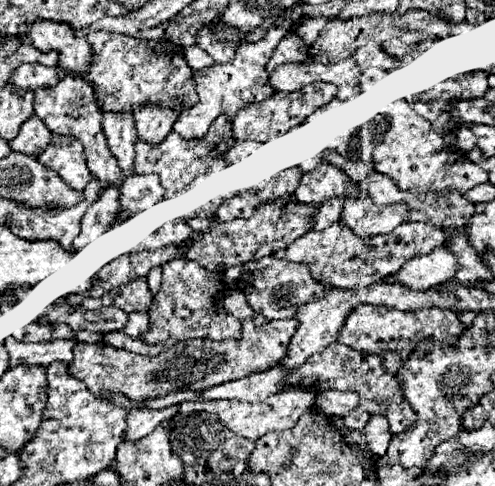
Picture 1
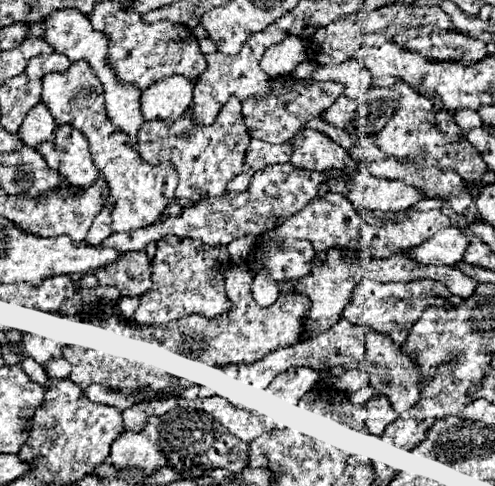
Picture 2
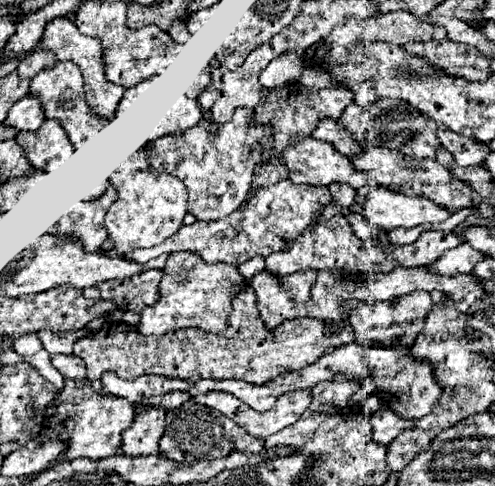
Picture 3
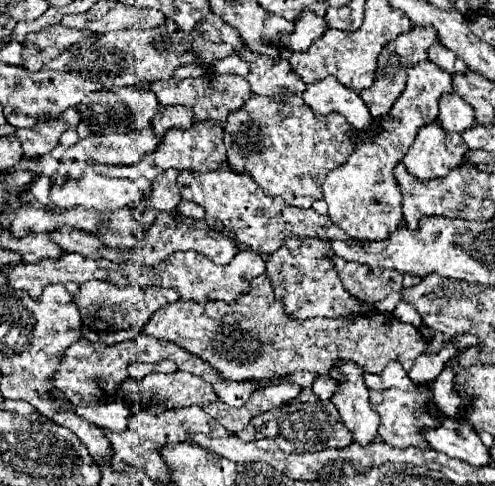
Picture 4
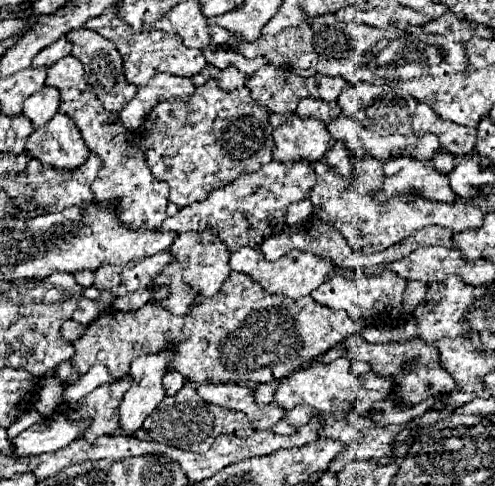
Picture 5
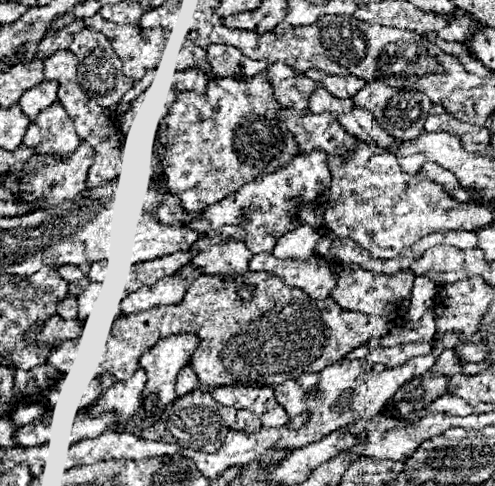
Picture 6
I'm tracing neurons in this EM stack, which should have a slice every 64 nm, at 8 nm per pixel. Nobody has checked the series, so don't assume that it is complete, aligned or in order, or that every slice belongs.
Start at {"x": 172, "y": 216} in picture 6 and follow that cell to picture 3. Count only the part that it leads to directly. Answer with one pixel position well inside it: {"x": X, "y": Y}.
{"x": 148, "y": 210}

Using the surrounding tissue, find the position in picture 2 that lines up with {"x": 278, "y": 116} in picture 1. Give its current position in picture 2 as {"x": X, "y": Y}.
{"x": 286, "y": 117}

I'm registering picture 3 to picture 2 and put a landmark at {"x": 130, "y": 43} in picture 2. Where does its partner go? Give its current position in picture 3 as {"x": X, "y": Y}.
{"x": 115, "y": 53}

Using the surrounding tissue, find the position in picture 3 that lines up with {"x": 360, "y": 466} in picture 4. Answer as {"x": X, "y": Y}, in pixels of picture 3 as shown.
{"x": 140, "y": 471}

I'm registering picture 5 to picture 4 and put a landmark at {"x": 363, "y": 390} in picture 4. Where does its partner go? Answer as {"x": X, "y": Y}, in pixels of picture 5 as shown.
{"x": 131, "y": 390}

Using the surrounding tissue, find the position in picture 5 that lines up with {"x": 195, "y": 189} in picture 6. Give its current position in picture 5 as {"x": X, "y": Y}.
{"x": 177, "y": 185}

